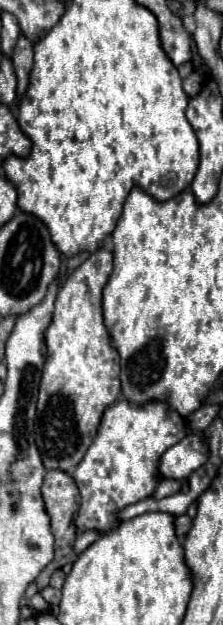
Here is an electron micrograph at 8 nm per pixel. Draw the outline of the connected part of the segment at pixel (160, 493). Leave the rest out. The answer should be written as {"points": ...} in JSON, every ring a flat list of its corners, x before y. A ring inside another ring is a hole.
{"points":[[163,479,157,487,155,487,155,493,151,495,153,499,163,499,163,497,169,497,169,495,175,495,181,491,181,481,173,481,173,479]]}

